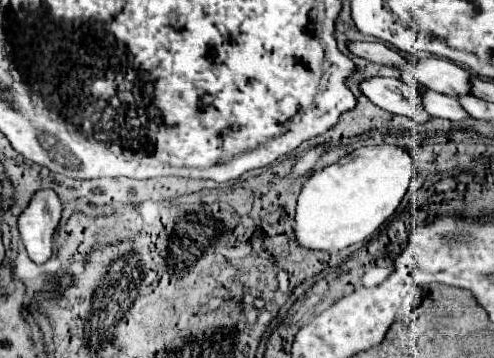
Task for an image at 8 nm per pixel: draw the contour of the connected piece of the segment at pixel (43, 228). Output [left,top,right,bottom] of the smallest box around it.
[19,190,61,264]

